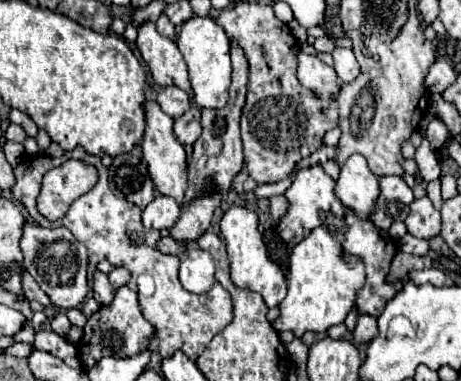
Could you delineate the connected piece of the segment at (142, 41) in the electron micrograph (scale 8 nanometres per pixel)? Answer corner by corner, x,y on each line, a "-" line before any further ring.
152,21
138,27
136,45
138,45
138,51
140,51
142,59
146,61
154,81
160,87
176,85
176,87
184,89
192,101
194,93
190,87
188,69
186,69
186,63
184,63
184,57
182,57
178,45
174,41
170,41
168,37
162,37
154,29

